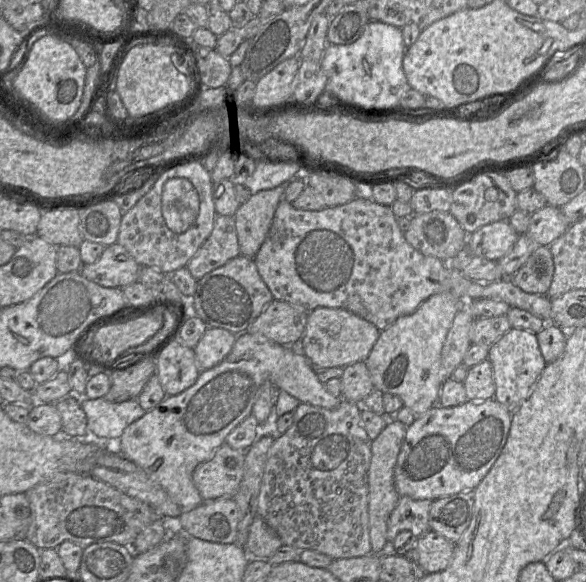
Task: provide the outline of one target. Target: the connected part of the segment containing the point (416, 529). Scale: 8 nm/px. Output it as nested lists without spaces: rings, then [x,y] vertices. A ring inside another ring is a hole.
[[[402,496],[398,504],[391,512],[387,523],[387,541],[393,541],[401,531],[410,531],[412,535],[421,537],[430,531],[429,511],[434,500],[413,499],[409,496]]]

